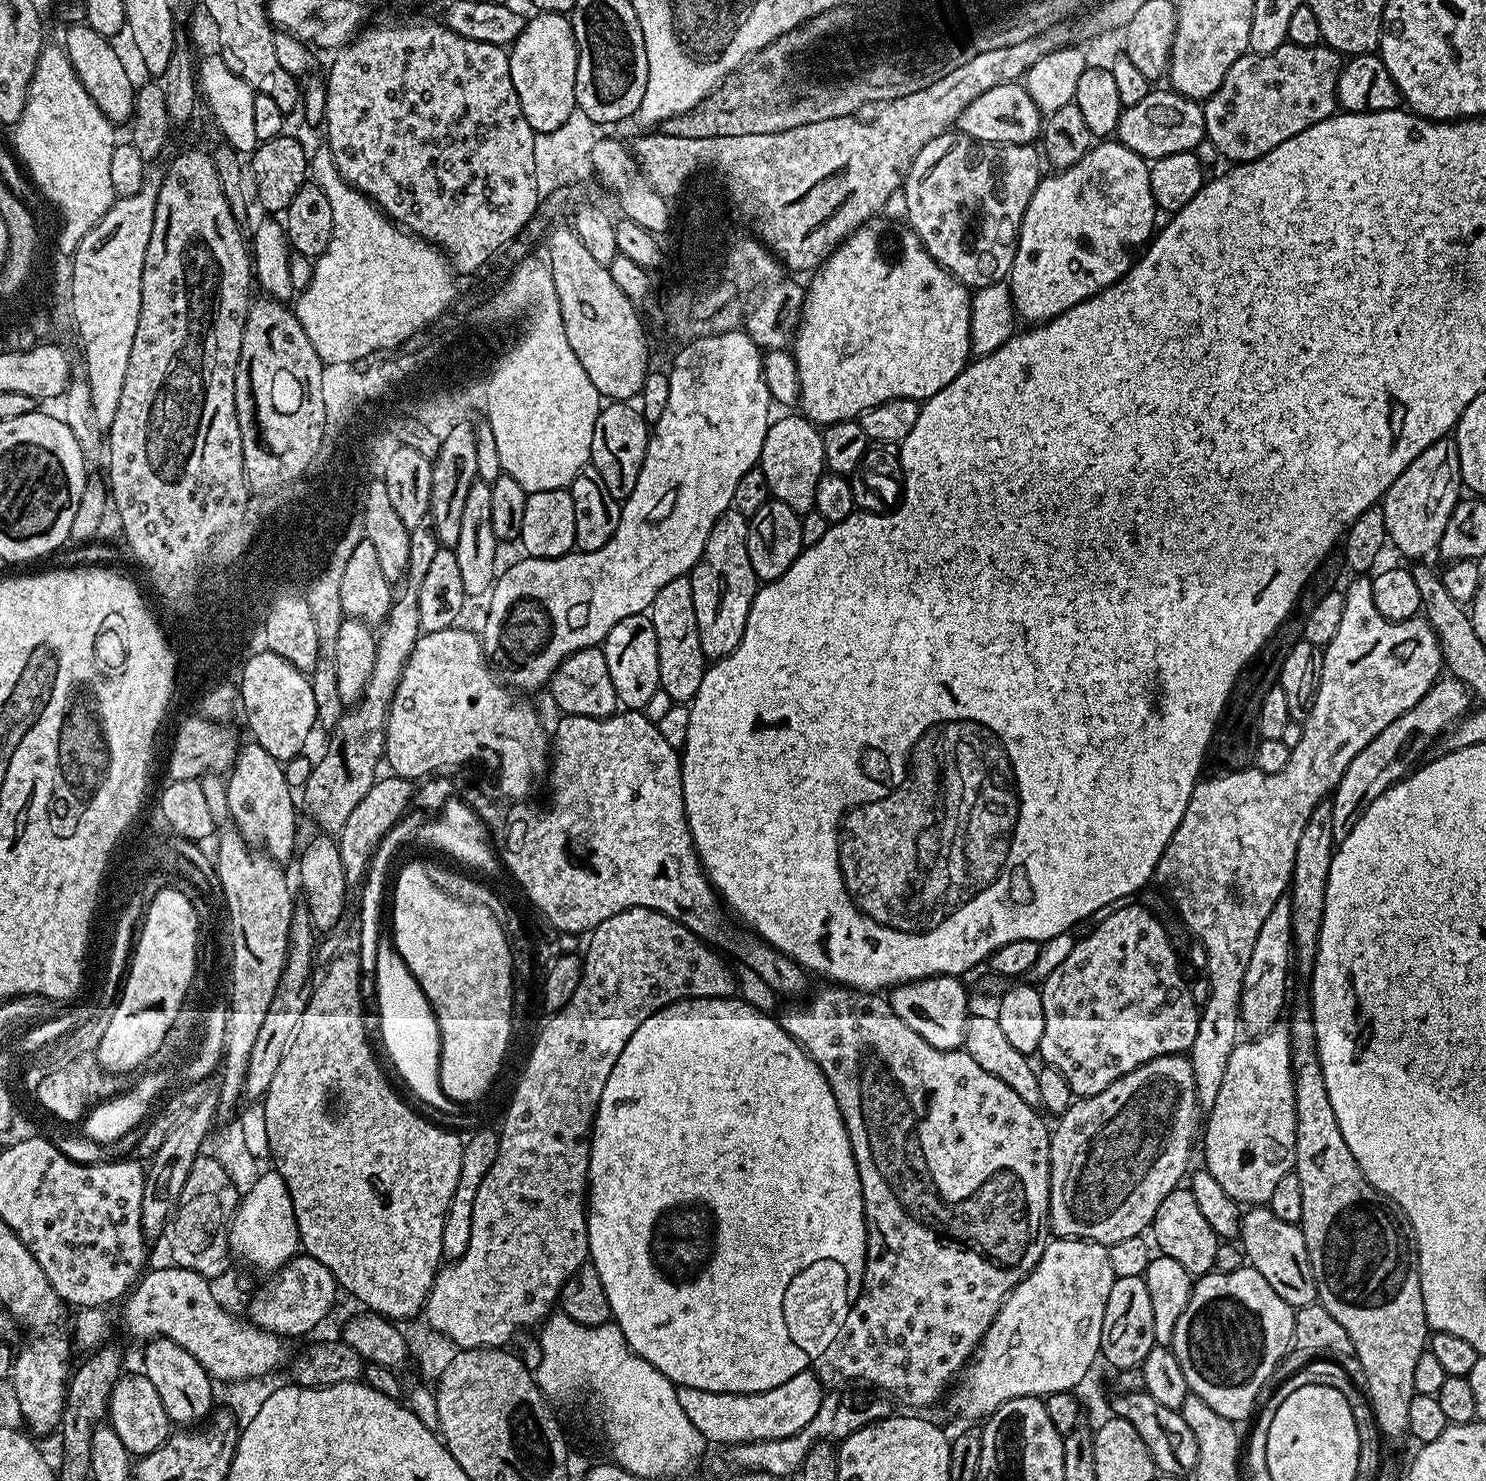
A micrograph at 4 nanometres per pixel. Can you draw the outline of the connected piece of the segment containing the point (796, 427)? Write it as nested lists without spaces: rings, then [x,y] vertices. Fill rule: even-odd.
[[[803,414],[784,416],[781,420],[773,419],[762,442],[758,467],[762,474],[766,474],[771,499],[781,500],[790,506],[790,510],[801,514],[813,511],[816,507],[818,482],[826,471],[821,429]]]

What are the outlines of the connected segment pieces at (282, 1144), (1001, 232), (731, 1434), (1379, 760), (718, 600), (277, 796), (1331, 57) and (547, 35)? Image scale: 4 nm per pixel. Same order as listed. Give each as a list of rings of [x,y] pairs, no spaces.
[[[337,955],[327,961],[324,977],[315,981],[311,989],[308,1005],[302,1014],[302,1022],[296,1031],[296,1037],[290,1042],[286,1054],[282,1058],[282,1066],[274,1074],[274,1082],[270,1082],[270,1090],[262,1097],[266,1112],[266,1129],[269,1135],[270,1160],[276,1164],[274,1170],[284,1179],[288,1193],[294,1206],[294,1218],[300,1235],[300,1248],[307,1255],[318,1258],[330,1274],[334,1274],[337,1285],[344,1288],[356,1300],[364,1303],[369,1312],[377,1312],[393,1322],[408,1320],[411,1316],[421,1315],[428,1295],[432,1293],[432,1284],[436,1274],[442,1267],[442,1226],[444,1216],[448,1213],[450,1198],[458,1186],[458,1170],[462,1170],[462,1150],[464,1140],[456,1137],[455,1131],[440,1128],[428,1120],[423,1120],[400,1095],[392,1089],[388,1079],[384,1077],[384,1069],[378,1063],[372,1048],[368,1045],[370,1032],[364,1028],[365,1010],[360,998],[360,961],[355,955]]]
[[[949,130],[922,147],[904,177],[907,227],[915,232],[924,249],[969,289],[1001,283],[1011,273],[1020,223],[1042,179],[1042,156],[1034,149],[1032,144],[987,144],[959,130]]]
[[[808,1369],[790,1378],[790,1381],[772,1390],[756,1393],[734,1393],[697,1390],[679,1387],[678,1402],[694,1428],[709,1443],[731,1446],[746,1441],[766,1441],[774,1438],[792,1437],[802,1430],[818,1412],[824,1400],[823,1381],[815,1371]]]
[[[1455,678],[1437,680],[1414,707],[1406,710],[1406,714],[1394,718],[1394,722],[1390,722],[1390,726],[1386,726],[1386,730],[1382,730],[1382,734],[1378,734],[1378,738],[1374,738],[1370,746],[1362,749],[1358,758],[1350,762],[1350,766],[1346,766],[1342,778],[1336,783],[1330,796],[1337,841],[1344,840],[1346,834],[1354,830],[1358,818],[1362,818],[1374,798],[1378,798],[1387,788],[1399,784],[1409,775],[1418,762],[1425,759],[1424,751],[1435,740],[1437,743],[1453,723],[1469,711],[1468,696],[1470,698],[1470,689],[1462,681]]]
[[[727,508],[714,522],[700,561],[692,567],[692,597],[698,638],[705,658],[728,656],[742,642],[746,618],[756,597],[758,581],[748,553],[748,521],[736,508]]]
[[[248,742],[248,745],[241,747],[239,751],[236,753],[236,760],[232,763],[230,771],[226,776],[226,799],[229,803],[229,814],[231,816],[231,823],[234,825],[237,832],[240,833],[241,836],[244,837],[245,840],[248,841],[249,845],[259,846],[267,855],[271,856],[273,860],[277,862],[285,862],[284,860],[288,860],[294,853],[297,851],[296,848],[296,804],[298,808],[298,800],[294,797],[294,790],[290,785],[287,784],[286,774],[284,773],[285,765],[274,758],[274,754],[266,754],[266,750],[262,750],[262,746],[258,746],[254,742]]]
[[[1285,42],[1265,56],[1245,54],[1240,56],[1230,70],[1226,70],[1226,78],[1222,78],[1222,86],[1214,90],[1214,94],[1203,101],[1204,134],[1207,143],[1213,144],[1215,151],[1225,160],[1243,162],[1262,158],[1274,146],[1282,146],[1286,138],[1294,138],[1302,134],[1311,124],[1328,119],[1337,111],[1336,83],[1342,67],[1341,53],[1323,43],[1314,46],[1298,46]]]
[[[536,12],[527,17],[518,38],[510,45],[510,82],[518,90],[518,102],[526,122],[537,134],[556,132],[576,110],[578,50],[572,21],[562,12]]]

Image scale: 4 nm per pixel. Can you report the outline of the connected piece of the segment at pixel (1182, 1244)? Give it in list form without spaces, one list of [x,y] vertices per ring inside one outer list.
[[[1191,1187],[1175,1188],[1166,1194],[1166,1198],[1162,1198],[1162,1206],[1158,1206],[1158,1214],[1150,1225],[1150,1236],[1156,1239],[1156,1244],[1160,1247],[1157,1249],[1163,1255],[1174,1258],[1174,1262],[1183,1266],[1193,1278],[1207,1276],[1217,1267],[1216,1251],[1219,1250],[1221,1241],[1210,1222],[1206,1222],[1202,1210],[1198,1210],[1198,1202],[1194,1202]]]

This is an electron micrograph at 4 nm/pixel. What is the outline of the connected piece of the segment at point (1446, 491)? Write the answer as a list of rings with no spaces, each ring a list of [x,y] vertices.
[[[1455,439],[1435,440],[1390,486],[1384,495],[1382,507],[1386,518],[1386,530],[1391,547],[1396,547],[1404,556],[1424,558],[1427,552],[1435,553],[1440,547],[1442,530],[1452,517],[1452,511],[1462,496],[1460,463]]]

